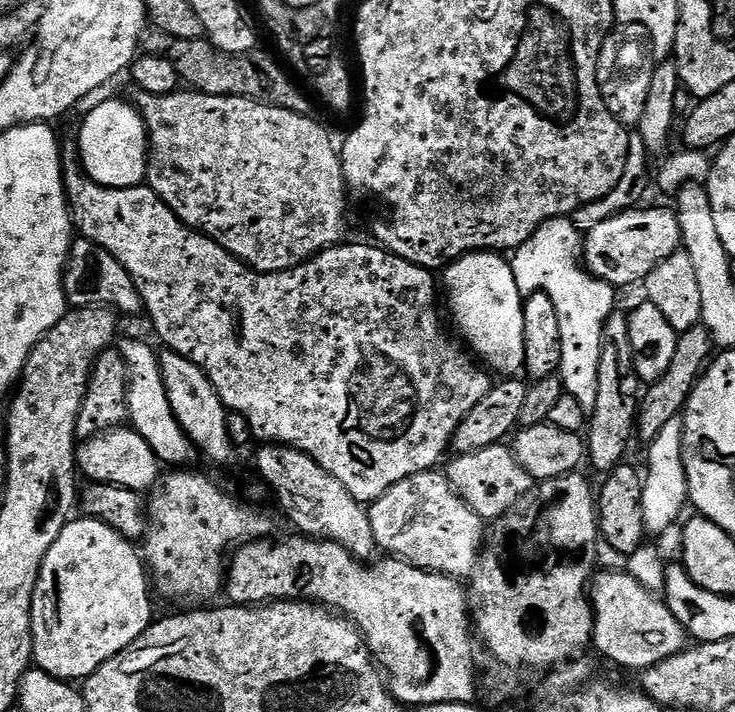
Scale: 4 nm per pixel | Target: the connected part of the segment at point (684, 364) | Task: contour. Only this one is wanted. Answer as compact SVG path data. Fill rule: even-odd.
M697 326L677 335L677 346L669 370L663 374L660 381L647 385L640 401L640 411L636 417L636 431L639 439L651 442L658 438L658 434L662 434L662 430L665 429L666 422L683 413L688 406L688 399L692 397L692 391L696 389L697 380L700 379L713 356L714 345L707 328Z

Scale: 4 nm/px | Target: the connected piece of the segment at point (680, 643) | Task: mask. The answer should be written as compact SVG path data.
M627 570L602 572L590 585L594 614L592 644L606 659L624 668L643 670L689 647L688 633L657 593L646 590Z

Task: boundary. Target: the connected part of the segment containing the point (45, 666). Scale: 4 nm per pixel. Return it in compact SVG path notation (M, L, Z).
M69 519L68 525L62 530L62 534L58 534L58 542L54 542L54 546L50 546L50 554L46 554L46 558L42 562L42 570L38 574L38 586L34 590L34 602L32 603L32 655L35 667L40 668L46 674L50 674L55 680L63 680L65 682L83 682L87 680L107 660L114 658L119 652L130 647L154 620L154 615L152 616L152 600L148 597L150 576L146 571L145 561L142 559L137 545L122 534L118 534L118 530L106 526L104 520L76 519Z

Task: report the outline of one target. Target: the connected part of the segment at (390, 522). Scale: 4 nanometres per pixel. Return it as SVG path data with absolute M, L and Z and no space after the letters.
M440 470L419 472L410 478L402 478L402 482L390 486L390 490L382 494L382 498L372 501L368 508L368 517L374 530L376 547L381 553L405 560L407 564L413 564L424 572L441 572L443 576L457 578L471 577L480 560L480 554L484 551L485 520L474 514L474 510L470 510L470 506L450 486L447 475Z

